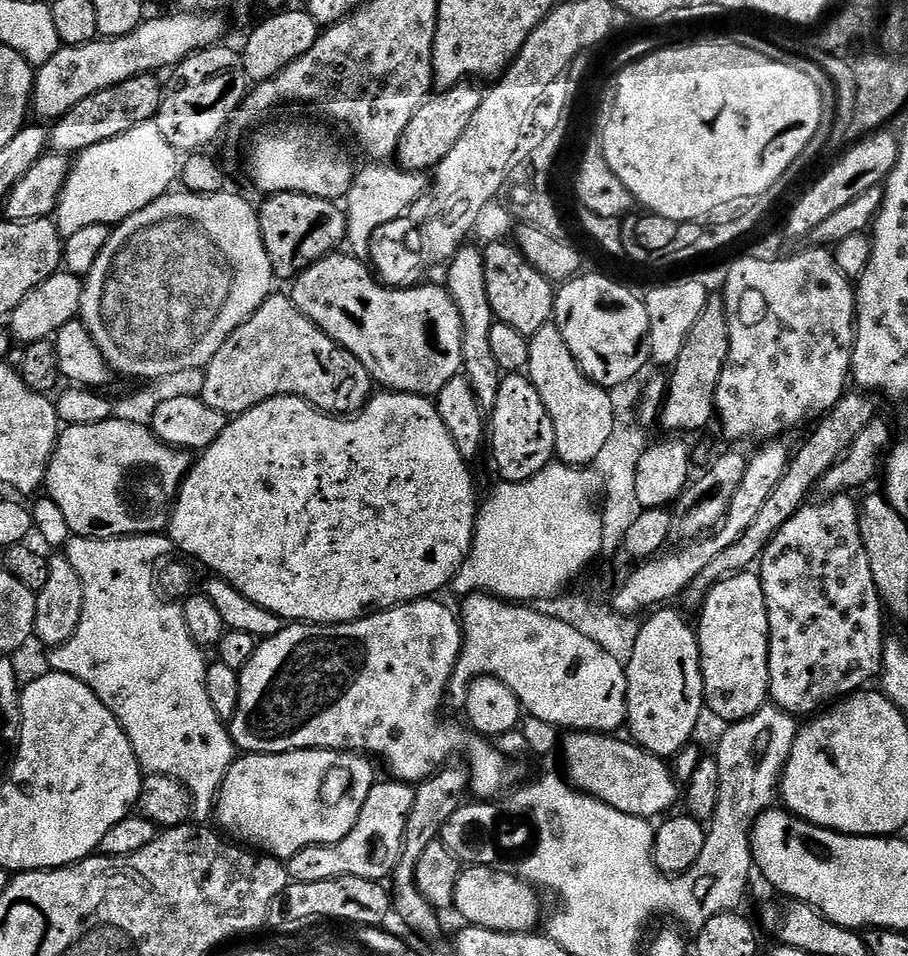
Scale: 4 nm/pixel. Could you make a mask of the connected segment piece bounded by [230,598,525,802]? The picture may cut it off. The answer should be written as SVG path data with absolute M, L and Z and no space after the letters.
M425 598L411 600L408 604L400 604L396 608L385 608L381 611L363 616L361 620L351 620L348 624L306 624L303 622L289 623L278 634L261 639L256 645L253 656L246 662L240 673L240 697L234 718L230 721L232 743L244 754L282 754L283 752L301 752L303 748L324 748L328 752L351 752L353 754L367 754L377 761L384 760L389 768L391 779L399 780L401 784L418 786L424 780L429 780L435 772L440 771L460 751L464 751L463 759L468 765L470 777L470 792L477 801L492 802L495 796L503 797L511 793L525 779L524 768L507 760L496 748L491 748L489 741L479 734L459 728L448 720L440 717L440 707L446 704L448 696L448 683L452 681L452 674L456 671L456 663L460 660L460 646L462 643L462 624L444 604L439 604L439 599Z

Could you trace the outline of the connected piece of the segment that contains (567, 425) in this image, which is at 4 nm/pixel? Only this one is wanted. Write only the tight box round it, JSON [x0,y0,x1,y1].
[526,322,615,466]

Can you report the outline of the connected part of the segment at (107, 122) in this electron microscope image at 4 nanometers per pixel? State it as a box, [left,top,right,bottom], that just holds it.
[50,75,162,154]

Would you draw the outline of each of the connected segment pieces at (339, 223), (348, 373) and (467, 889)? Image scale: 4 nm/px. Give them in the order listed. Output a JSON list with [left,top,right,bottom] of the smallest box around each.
[[259,192,347,282],[202,294,374,418],[455,867,540,932]]

